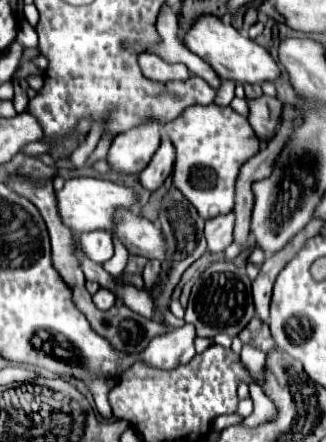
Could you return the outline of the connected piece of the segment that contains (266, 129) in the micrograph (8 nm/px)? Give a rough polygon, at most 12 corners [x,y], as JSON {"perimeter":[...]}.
{"perimeter":[[248,100],[248,122],[260,140],[276,128],[282,102]]}

